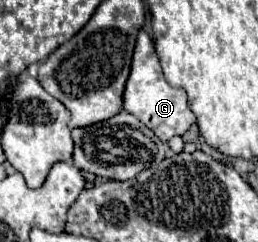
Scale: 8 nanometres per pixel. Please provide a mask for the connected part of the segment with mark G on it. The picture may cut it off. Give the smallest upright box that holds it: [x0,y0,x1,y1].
[122,29,196,143]

